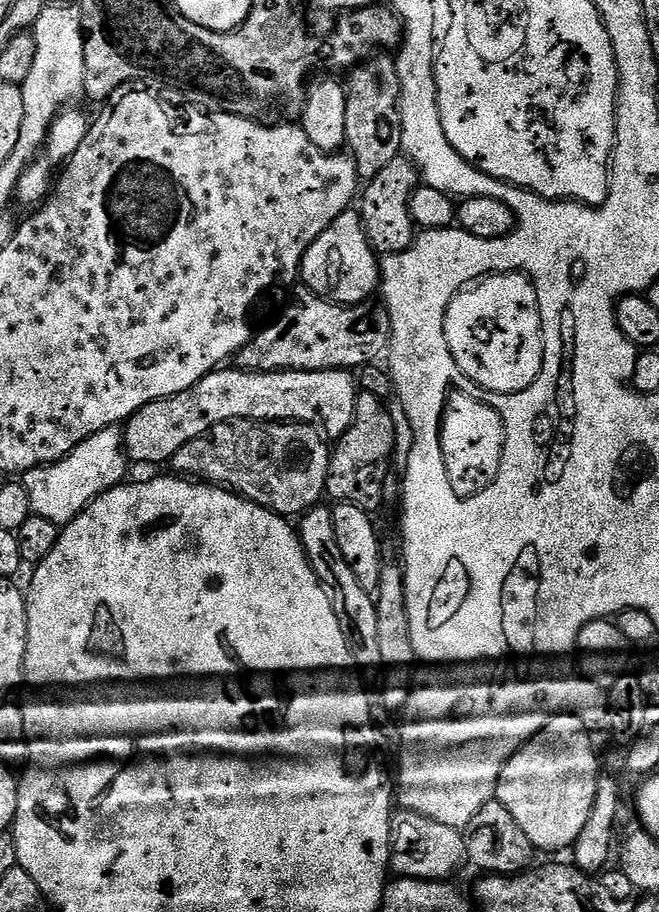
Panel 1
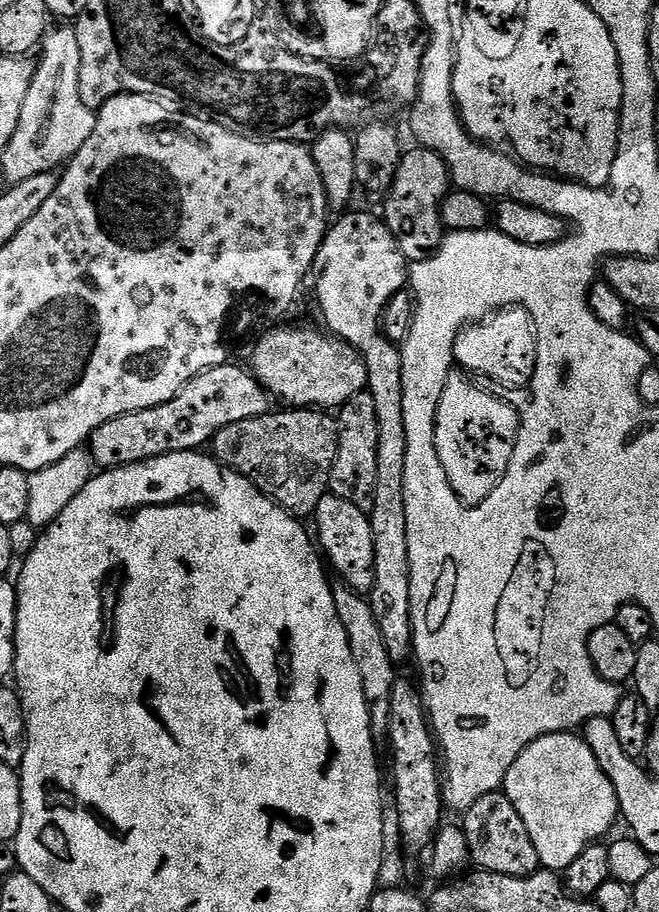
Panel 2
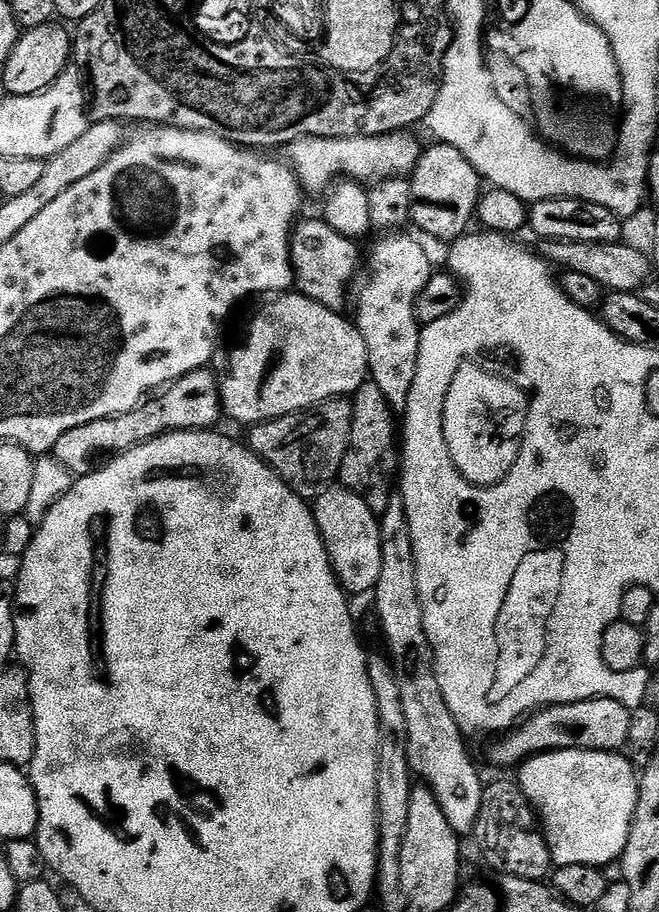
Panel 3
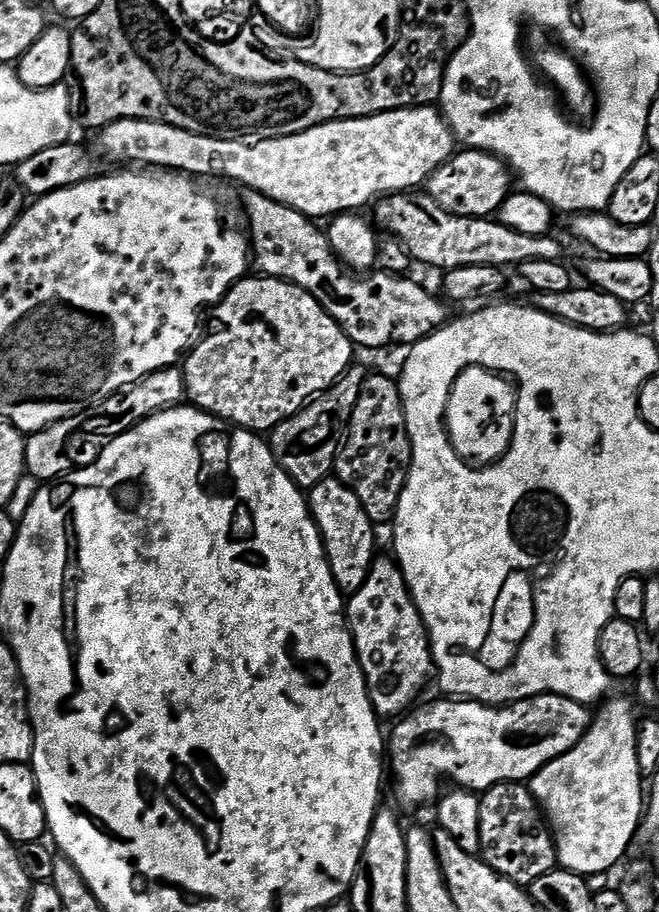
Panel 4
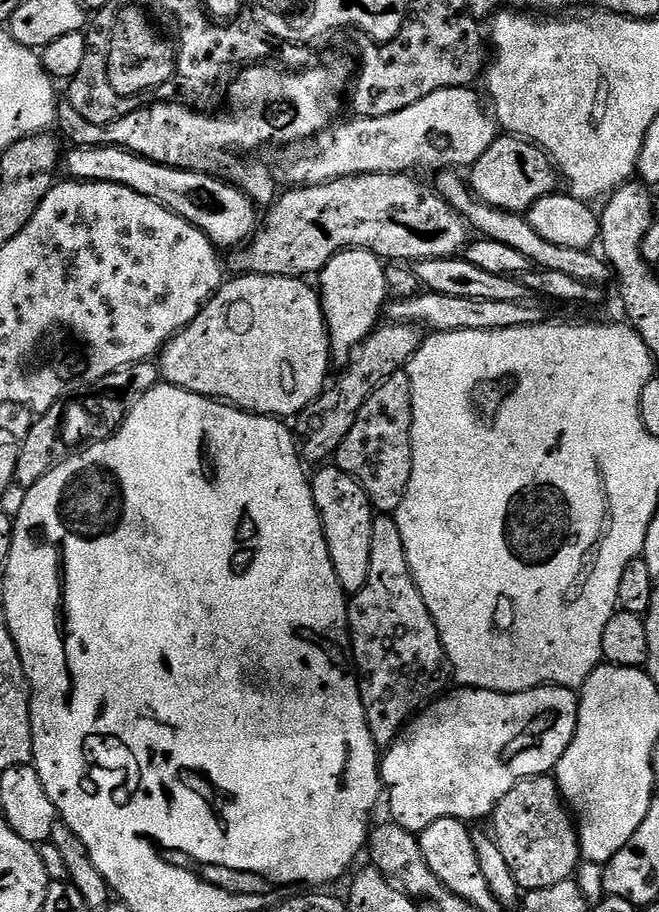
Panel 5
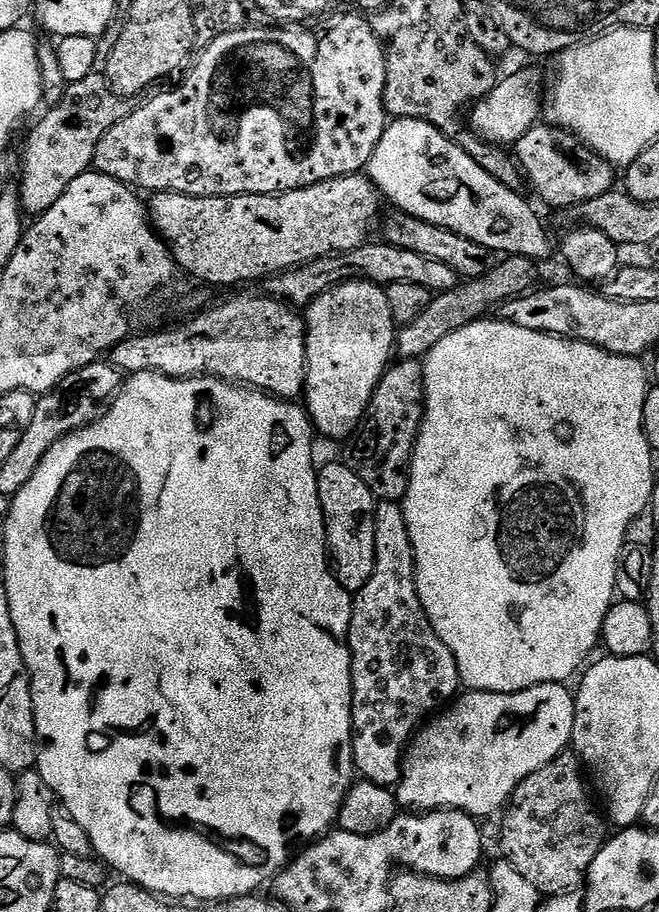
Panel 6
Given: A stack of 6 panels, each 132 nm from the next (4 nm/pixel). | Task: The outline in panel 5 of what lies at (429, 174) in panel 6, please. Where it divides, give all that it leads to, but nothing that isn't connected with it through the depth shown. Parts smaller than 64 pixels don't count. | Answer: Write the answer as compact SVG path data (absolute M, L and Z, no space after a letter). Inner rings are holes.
M444 170L437 176L440 177L434 181L434 187L439 192L440 197L453 210L459 212L475 231L477 228L480 231L477 233L481 237L506 242L506 246L514 246L514 250L519 250L521 254L526 254L526 258L531 260L537 269L558 270L561 274L570 274L570 278L574 278L578 282L599 284L601 286L607 285L608 276L610 280L610 265L603 255L596 253L595 256L595 251L592 250L571 248L570 246L554 246L554 242L546 242L546 238L542 238L542 234L538 234L538 230L534 230L534 226L530 226L523 215L504 212L500 208L491 208L481 204L472 195L465 177L459 171Z

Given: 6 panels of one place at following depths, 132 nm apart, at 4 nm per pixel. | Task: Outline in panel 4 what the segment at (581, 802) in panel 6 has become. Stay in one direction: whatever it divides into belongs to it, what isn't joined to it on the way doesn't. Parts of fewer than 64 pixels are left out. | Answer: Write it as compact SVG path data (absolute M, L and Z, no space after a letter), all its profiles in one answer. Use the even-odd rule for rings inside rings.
M523 783L499 784L480 796L480 829L482 858L515 884L535 885L542 874L557 867L555 839L540 805L532 797L531 787Z

